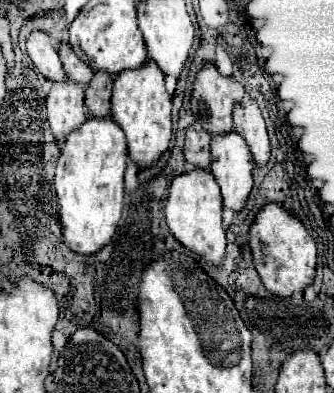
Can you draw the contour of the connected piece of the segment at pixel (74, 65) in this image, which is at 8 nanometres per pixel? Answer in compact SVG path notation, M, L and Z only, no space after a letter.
M65 41L59 43L59 57L61 57L61 63L63 63L69 79L73 79L81 85L89 83L89 79L93 77L93 71L91 71L91 67L85 67L85 63L81 63L81 59L77 59L71 43L65 43Z

